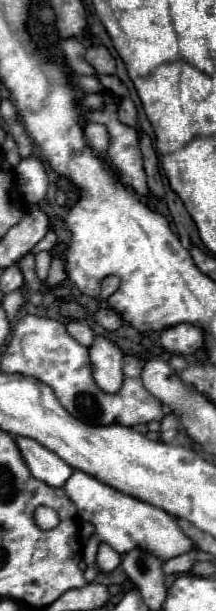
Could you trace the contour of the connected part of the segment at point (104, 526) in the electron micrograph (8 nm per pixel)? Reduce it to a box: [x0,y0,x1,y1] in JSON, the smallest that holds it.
[64,469,198,582]

